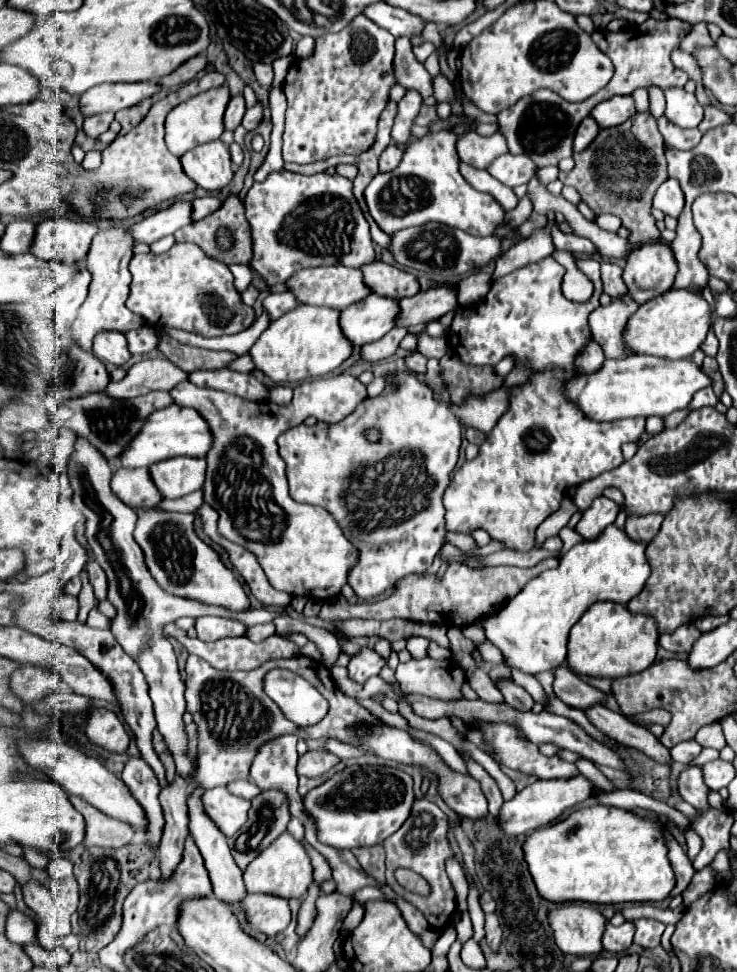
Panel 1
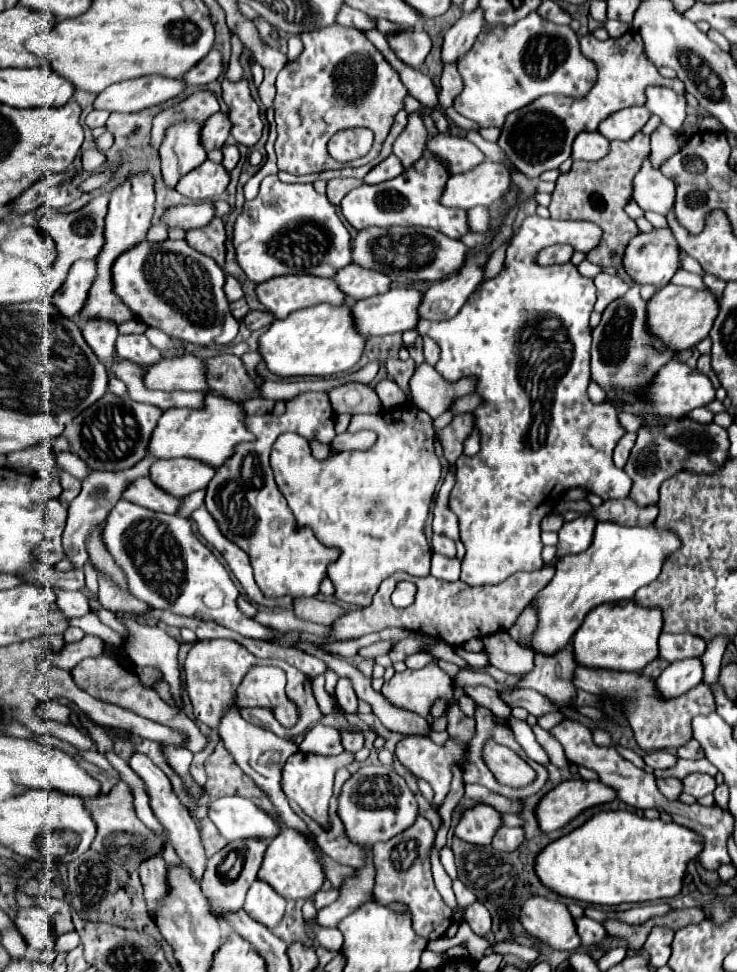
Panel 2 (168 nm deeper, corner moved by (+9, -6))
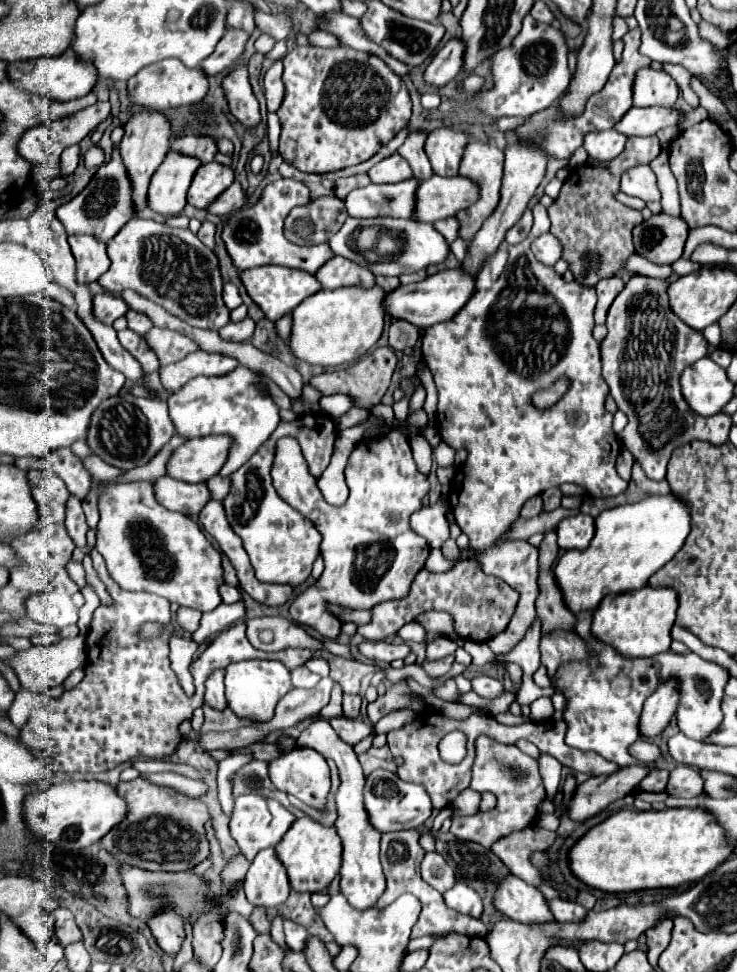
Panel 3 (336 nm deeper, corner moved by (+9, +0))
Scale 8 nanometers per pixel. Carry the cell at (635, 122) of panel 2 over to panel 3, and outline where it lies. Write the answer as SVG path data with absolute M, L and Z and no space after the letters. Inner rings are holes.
M629 108L629 112L613 126L617 132L625 136L651 136L665 126L673 126L677 122L679 112L675 108Z

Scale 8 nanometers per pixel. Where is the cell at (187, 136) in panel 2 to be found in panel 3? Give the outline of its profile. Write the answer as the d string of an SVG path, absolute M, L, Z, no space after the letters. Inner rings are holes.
M169 150L163 164L151 178L147 192L147 206L161 216L175 216L183 210L187 188L201 162L193 156Z

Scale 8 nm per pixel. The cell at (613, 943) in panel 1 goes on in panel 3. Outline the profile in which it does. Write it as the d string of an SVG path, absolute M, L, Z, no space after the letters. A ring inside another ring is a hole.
M551 900L549 908L553 910L557 922L581 922L587 916L587 910L581 904L567 902L567 900Z

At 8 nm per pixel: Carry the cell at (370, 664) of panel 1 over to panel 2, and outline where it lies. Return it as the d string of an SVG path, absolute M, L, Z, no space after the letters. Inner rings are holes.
M341 678L335 688L335 696L343 708L343 712L357 712L357 696L349 684L349 680Z

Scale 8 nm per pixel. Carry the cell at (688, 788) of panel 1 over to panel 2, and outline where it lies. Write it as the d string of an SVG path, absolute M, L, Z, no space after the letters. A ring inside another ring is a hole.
M657 778L657 788L667 800L677 800L683 790L683 784L677 778Z

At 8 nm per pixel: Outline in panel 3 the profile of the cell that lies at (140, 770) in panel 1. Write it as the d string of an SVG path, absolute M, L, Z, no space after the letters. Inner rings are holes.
M163 908L159 912L155 912L149 920L147 926L151 928L157 944L175 954L181 948L181 942L185 938L185 930L183 930L183 920L181 914L177 914L173 908Z

